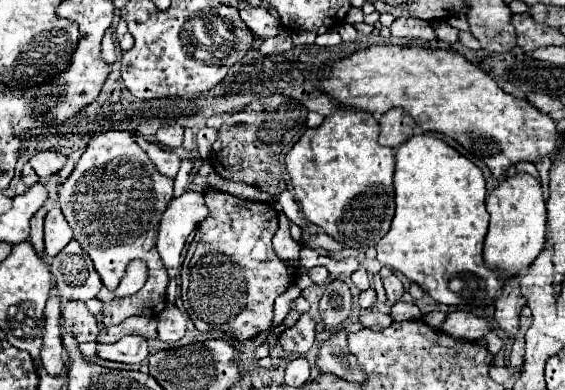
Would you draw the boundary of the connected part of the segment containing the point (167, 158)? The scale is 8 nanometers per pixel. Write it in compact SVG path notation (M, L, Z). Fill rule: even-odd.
M137 137L135 141L141 145L141 149L147 153L147 157L151 159L151 163L157 167L157 171L159 171L161 175L171 177L171 179L177 175L181 159L179 159L175 153L171 153L171 151L167 151L167 149L161 149L159 145L145 141L143 137Z

